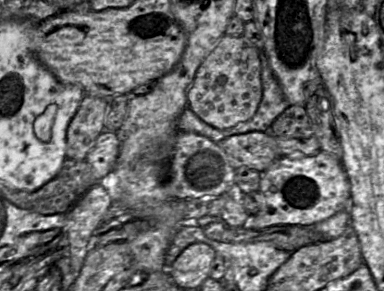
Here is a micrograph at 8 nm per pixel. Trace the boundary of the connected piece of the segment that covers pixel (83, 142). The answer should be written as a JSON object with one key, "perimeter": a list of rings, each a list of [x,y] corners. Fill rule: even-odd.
{"perimeter":[[[85,94],[66,133],[66,158],[86,160],[96,139],[105,130],[107,100]]]}

